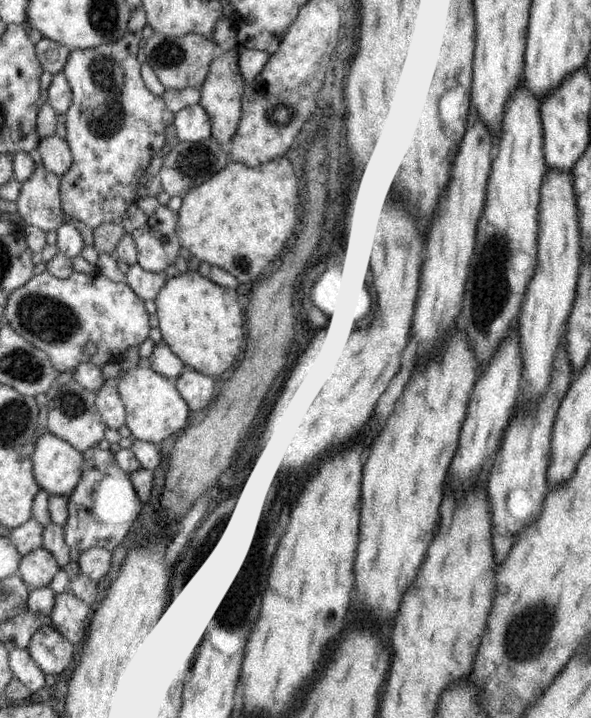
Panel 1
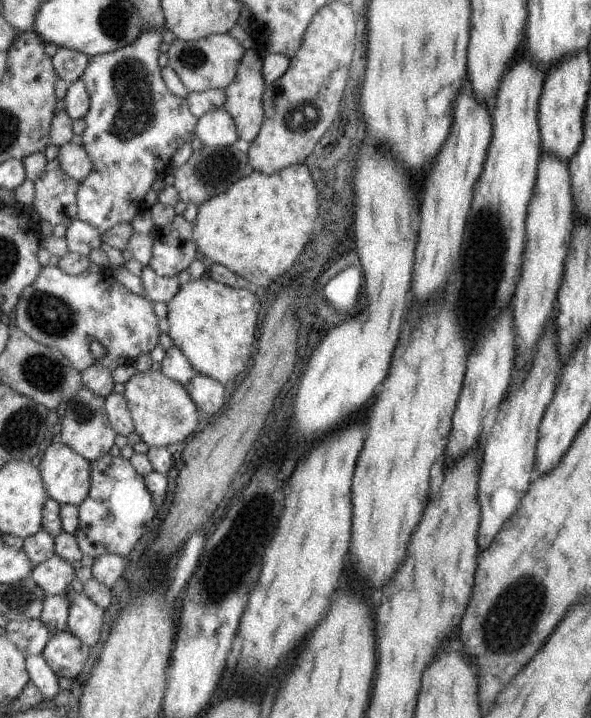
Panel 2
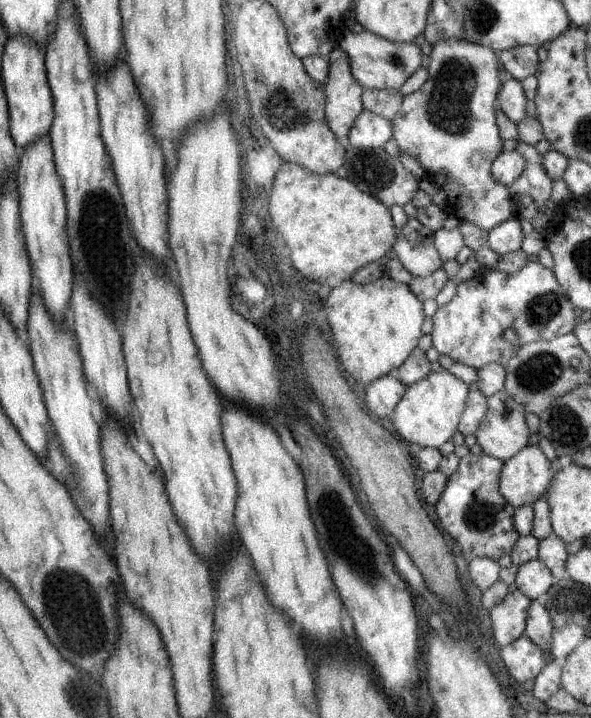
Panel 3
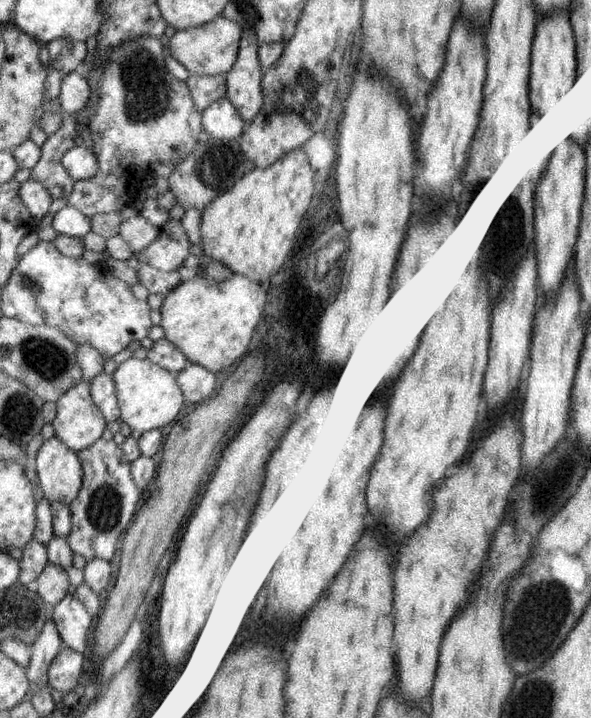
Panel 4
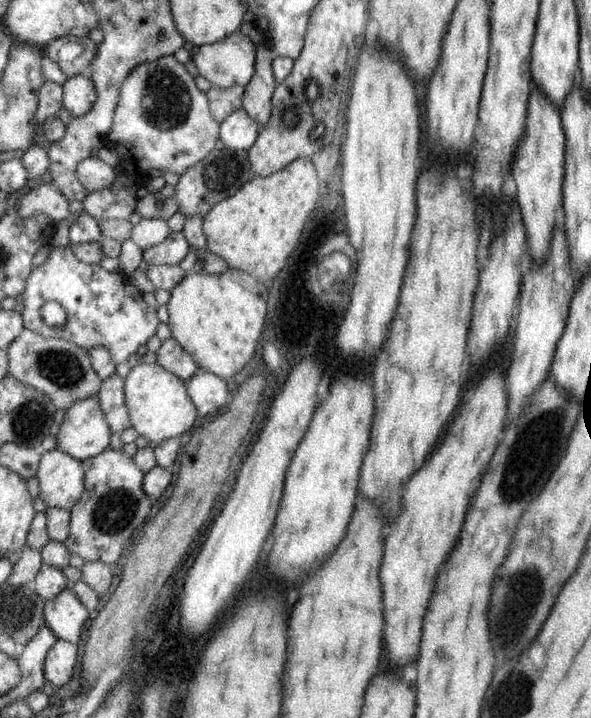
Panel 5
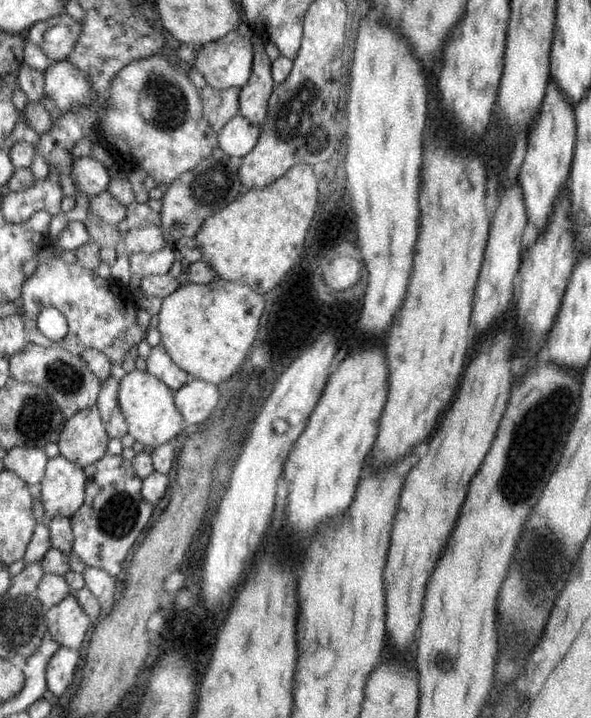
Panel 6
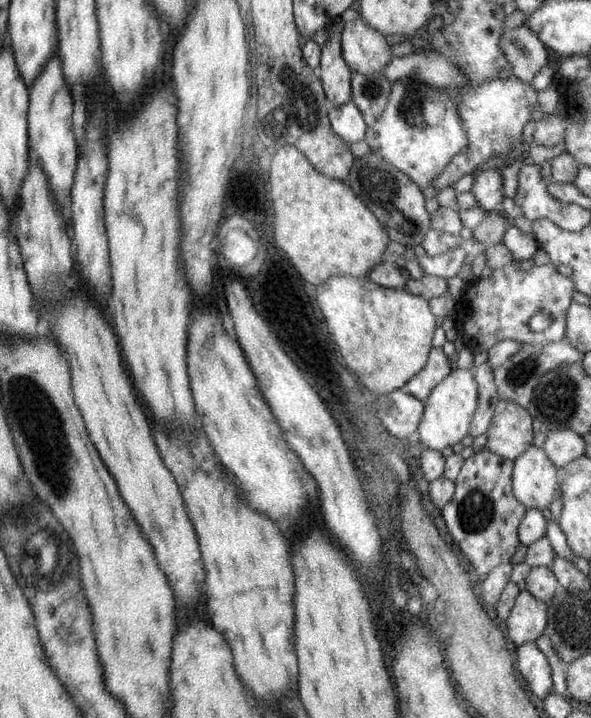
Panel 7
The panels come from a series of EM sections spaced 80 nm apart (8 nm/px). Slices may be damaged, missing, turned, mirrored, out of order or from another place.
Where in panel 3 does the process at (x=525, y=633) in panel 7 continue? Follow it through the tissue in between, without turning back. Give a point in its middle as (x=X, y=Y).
(x=507, y=618)

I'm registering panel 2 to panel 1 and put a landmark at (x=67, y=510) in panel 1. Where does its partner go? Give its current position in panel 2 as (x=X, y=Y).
(x=78, y=517)

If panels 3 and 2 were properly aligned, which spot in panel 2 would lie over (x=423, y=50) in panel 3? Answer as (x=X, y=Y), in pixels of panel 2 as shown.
(x=167, y=50)

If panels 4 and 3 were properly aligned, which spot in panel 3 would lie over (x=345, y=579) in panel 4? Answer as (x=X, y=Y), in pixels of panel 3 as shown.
(x=255, y=573)

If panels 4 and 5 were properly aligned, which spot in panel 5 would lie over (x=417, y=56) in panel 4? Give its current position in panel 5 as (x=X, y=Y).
(x=418, y=58)

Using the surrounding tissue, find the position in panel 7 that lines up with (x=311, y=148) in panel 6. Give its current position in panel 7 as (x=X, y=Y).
(x=279, y=131)

